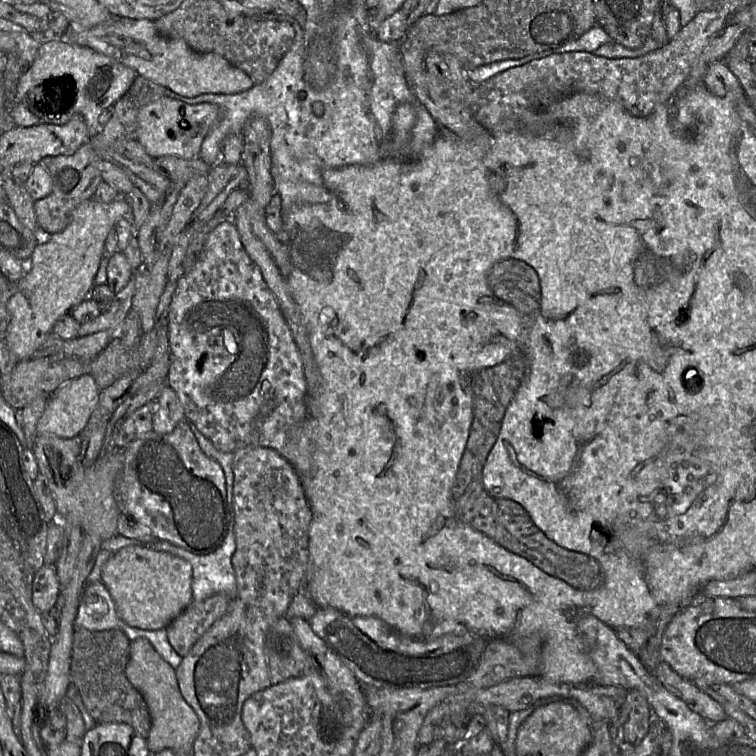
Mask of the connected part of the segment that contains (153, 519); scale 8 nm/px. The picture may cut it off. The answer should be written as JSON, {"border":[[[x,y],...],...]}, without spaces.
{"border":[[[183,420],[168,434],[151,430],[121,449],[125,462],[114,485],[114,497],[120,513],[150,528],[157,538],[190,552],[205,555],[215,551],[233,530],[232,502],[227,499],[222,467],[202,451],[190,423]]]}

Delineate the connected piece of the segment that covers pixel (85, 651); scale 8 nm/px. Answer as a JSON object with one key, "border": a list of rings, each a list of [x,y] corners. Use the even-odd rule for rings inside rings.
{"border":[[[75,626],[70,683],[72,682],[78,688],[87,712],[97,724],[125,723],[130,725],[137,735],[147,739],[151,729],[150,712],[142,694],[129,682],[125,672],[129,660],[130,644],[131,640],[122,630],[90,631]]]}

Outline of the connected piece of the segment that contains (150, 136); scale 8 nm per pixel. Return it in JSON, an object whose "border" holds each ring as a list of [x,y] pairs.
{"border":[[[160,97],[140,108],[136,140],[153,158],[174,155],[194,159],[199,157],[205,136],[222,118],[222,112],[211,103],[188,104],[170,97]]]}

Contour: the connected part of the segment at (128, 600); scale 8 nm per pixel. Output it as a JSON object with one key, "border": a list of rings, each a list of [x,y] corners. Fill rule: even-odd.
{"border":[[[127,546],[111,554],[105,563],[101,582],[113,598],[118,617],[127,625],[143,630],[160,630],[166,627],[193,601],[192,567],[186,560],[167,552],[141,546]]]}

